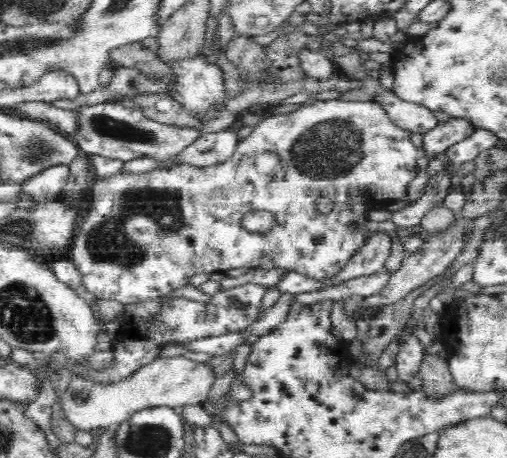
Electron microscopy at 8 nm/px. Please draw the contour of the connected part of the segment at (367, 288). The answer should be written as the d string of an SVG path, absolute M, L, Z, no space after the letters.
M382 266L378 271L345 281L341 285L325 291L298 294L295 300L311 304L320 300L332 300L333 303L341 303L351 296L370 298L381 293L389 285L394 273L396 271L390 271L390 269Z

